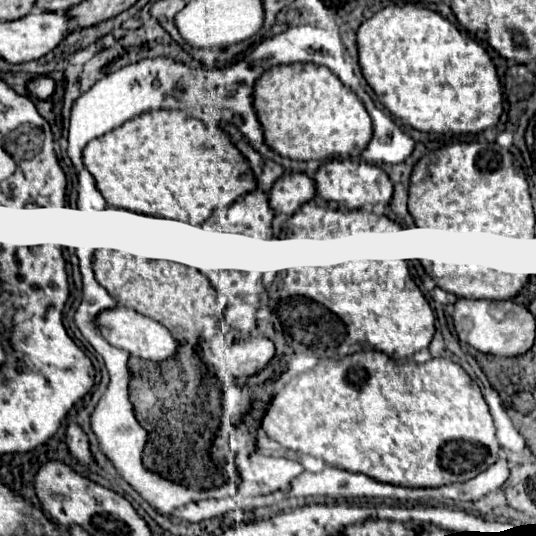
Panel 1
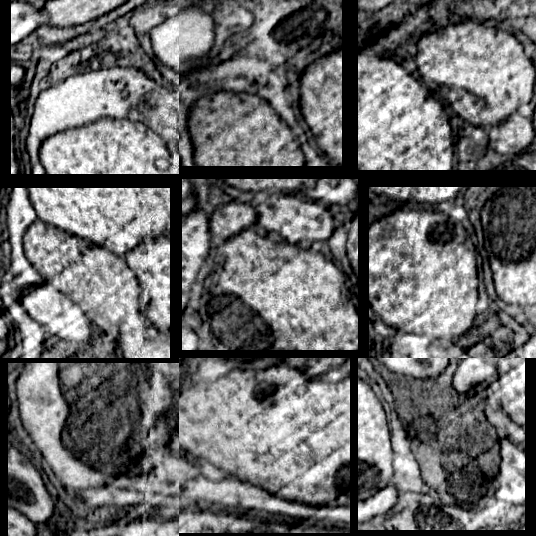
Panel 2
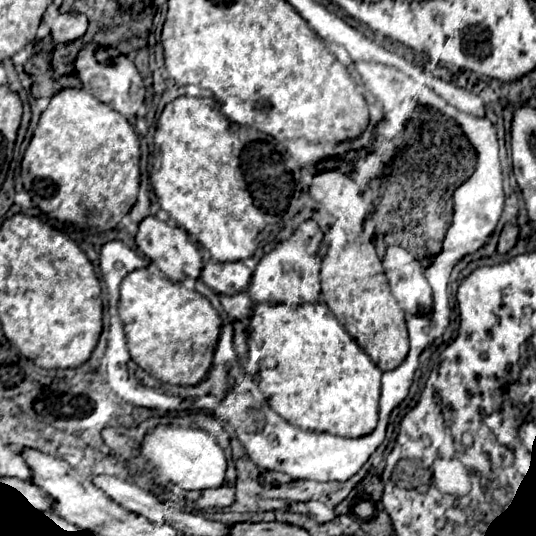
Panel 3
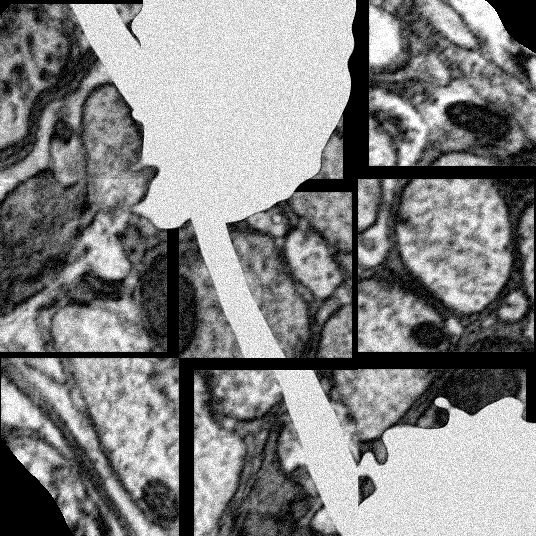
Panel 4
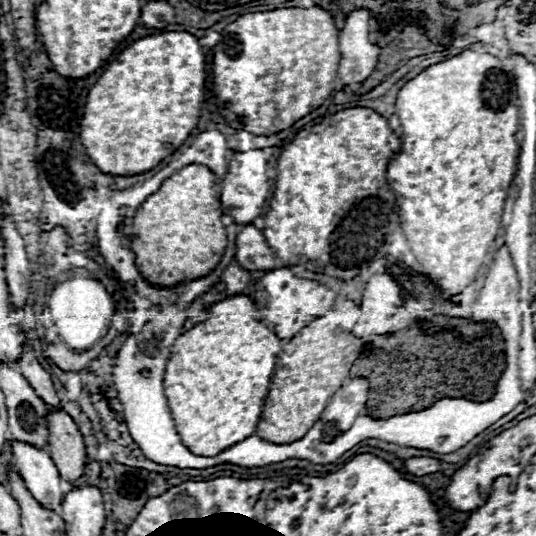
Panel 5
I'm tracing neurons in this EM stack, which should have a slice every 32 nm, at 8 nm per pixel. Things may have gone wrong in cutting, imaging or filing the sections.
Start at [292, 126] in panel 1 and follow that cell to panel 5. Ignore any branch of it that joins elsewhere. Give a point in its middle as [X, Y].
[178, 236]

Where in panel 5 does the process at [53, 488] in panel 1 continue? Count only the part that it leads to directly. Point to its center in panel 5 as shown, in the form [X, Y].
[507, 453]

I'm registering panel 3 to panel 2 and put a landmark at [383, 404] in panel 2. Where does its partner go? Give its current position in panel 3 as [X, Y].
[158, 36]

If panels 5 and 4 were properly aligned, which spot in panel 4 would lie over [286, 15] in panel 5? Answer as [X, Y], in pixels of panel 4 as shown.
[393, 411]

